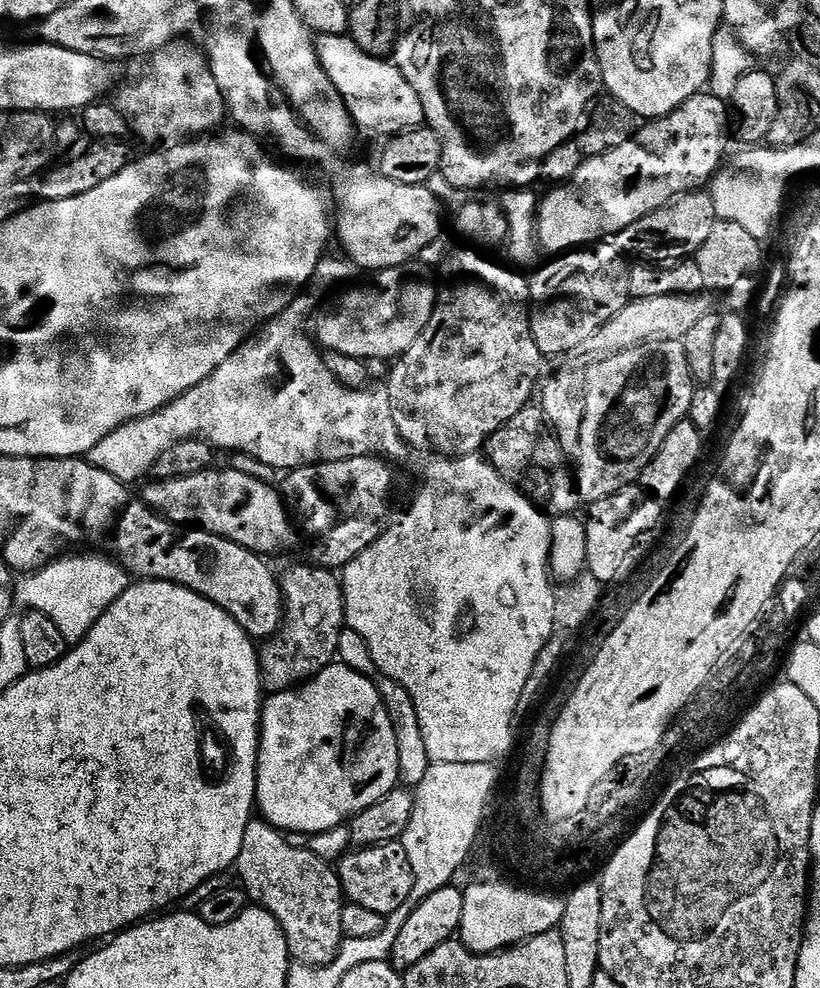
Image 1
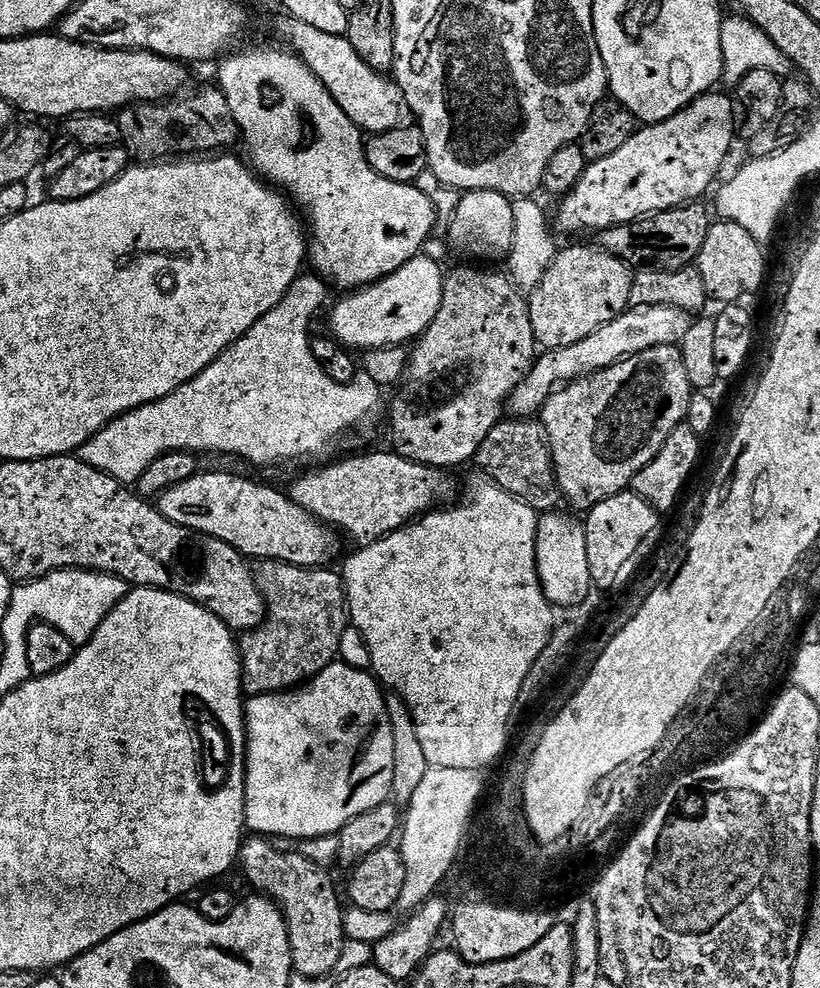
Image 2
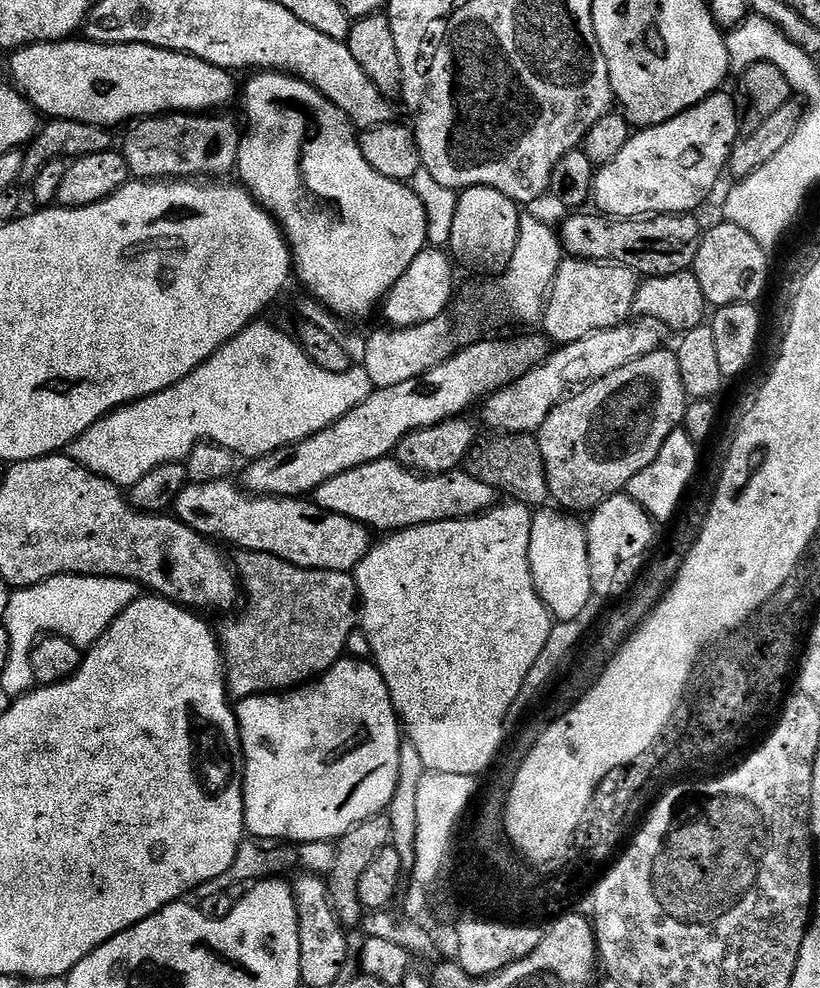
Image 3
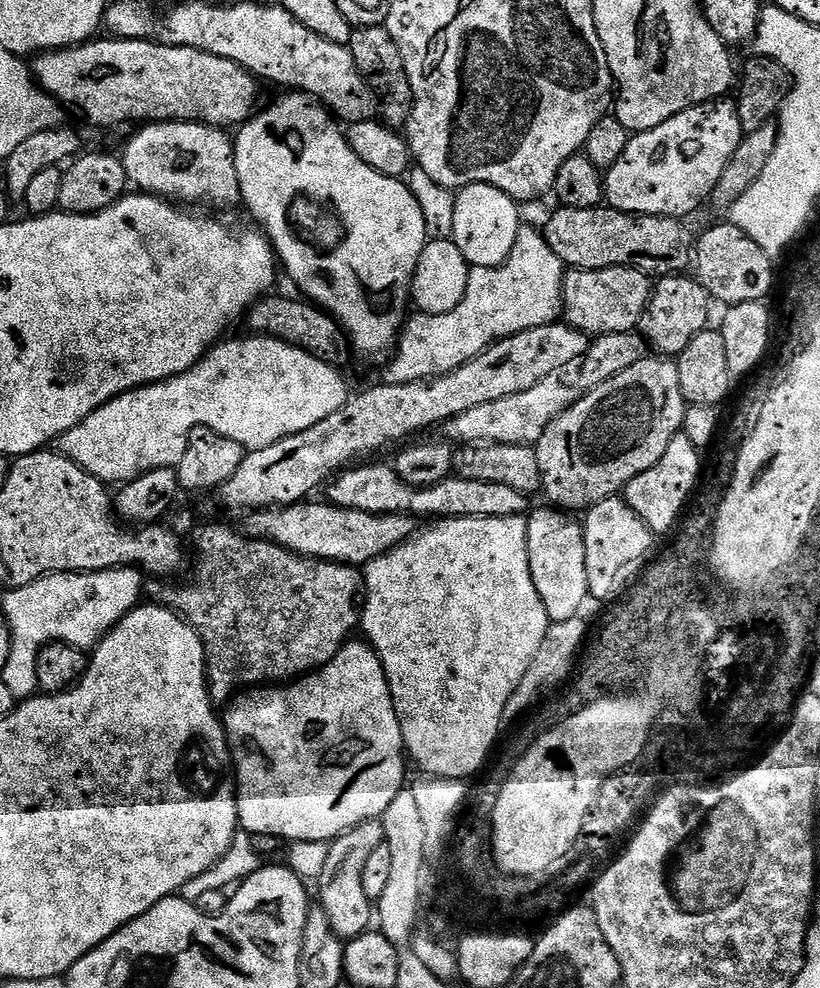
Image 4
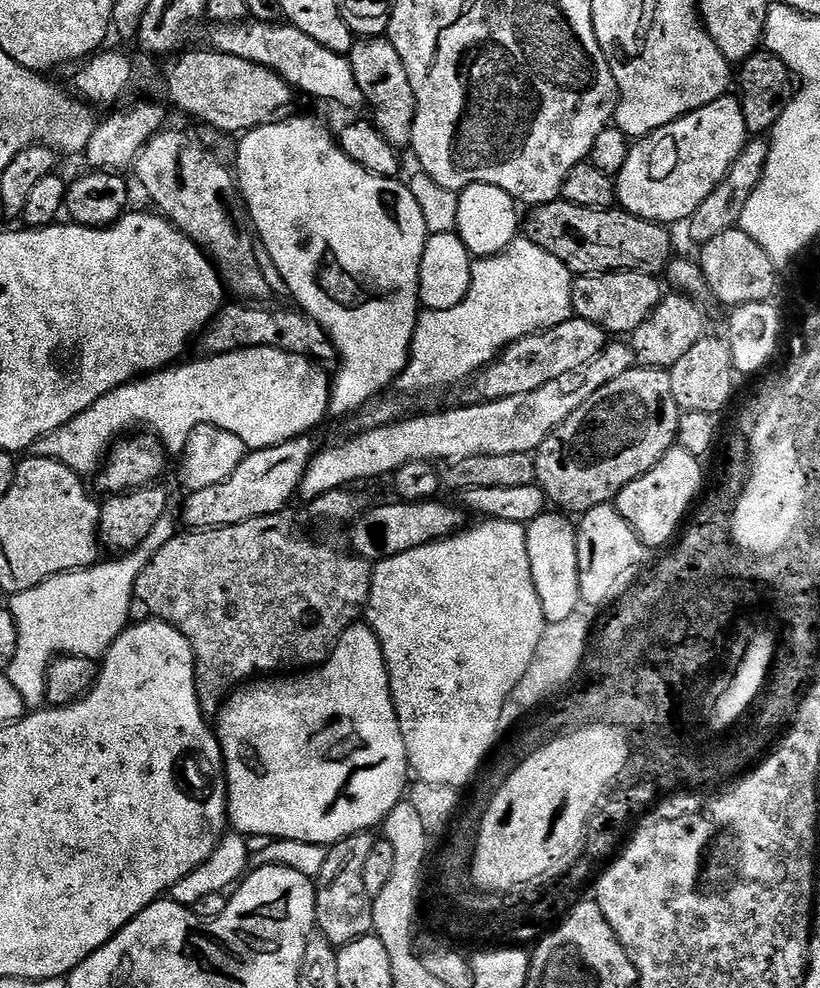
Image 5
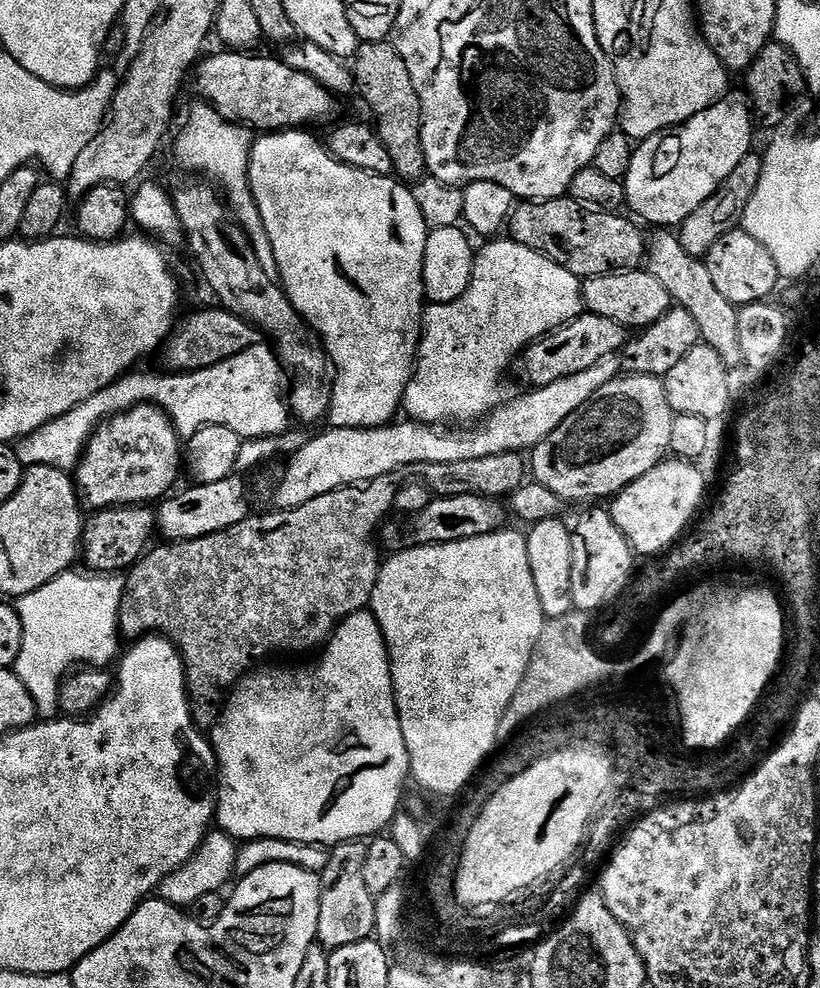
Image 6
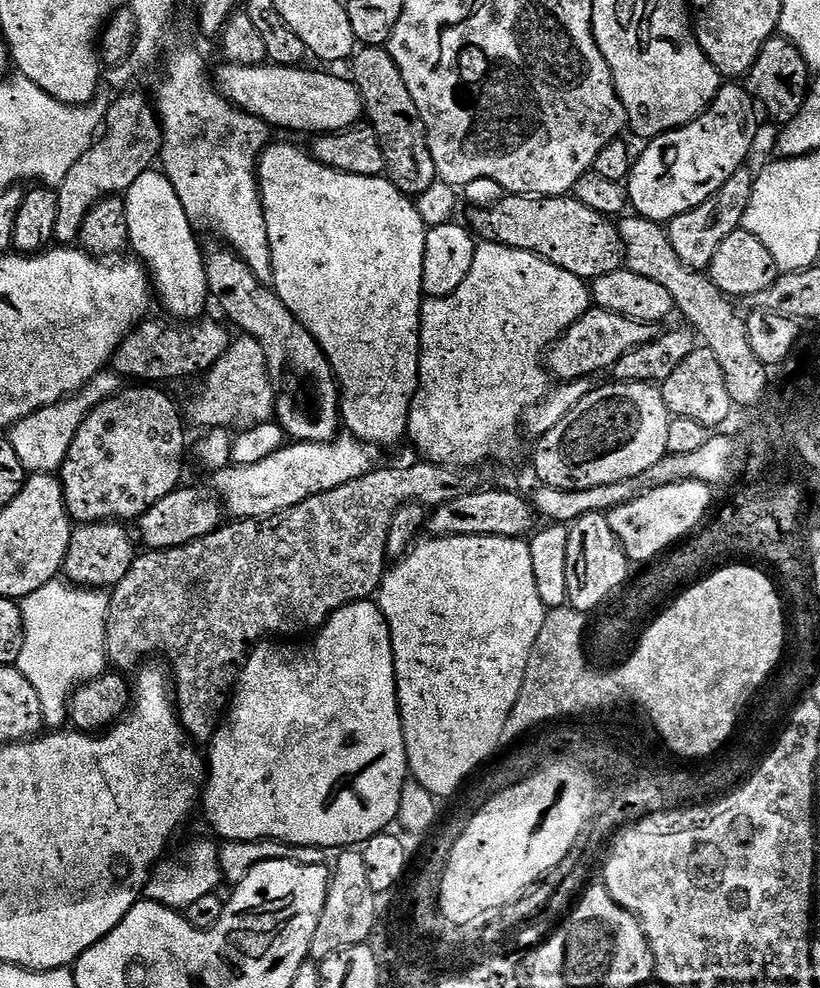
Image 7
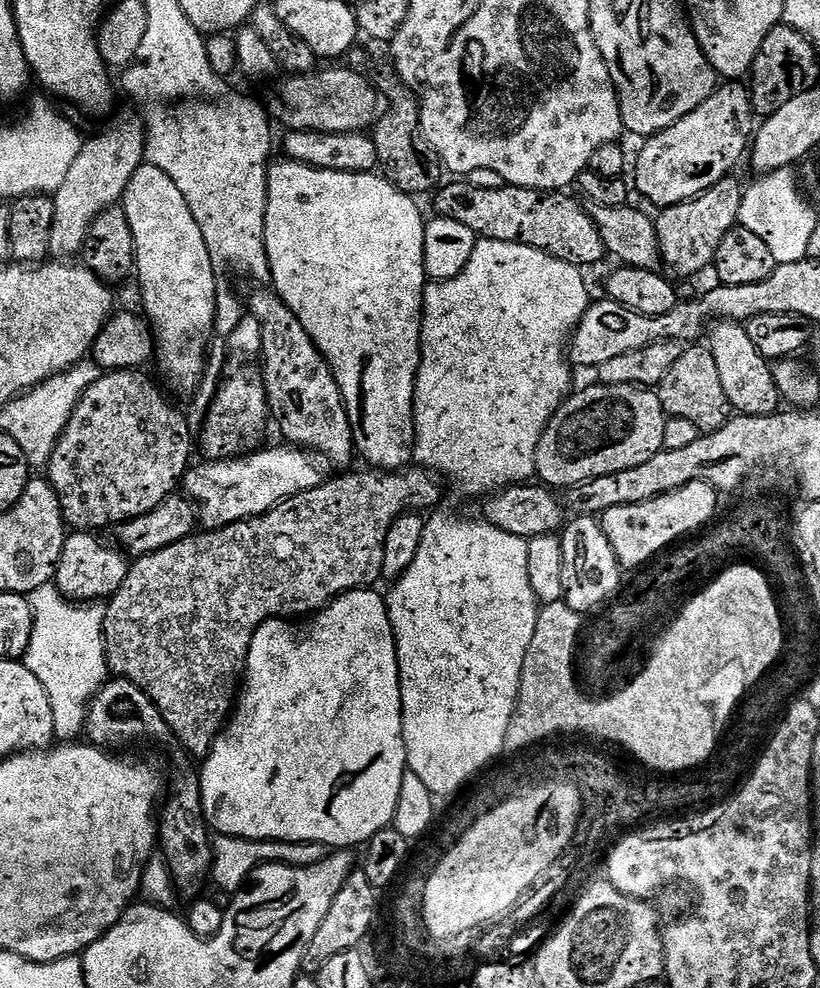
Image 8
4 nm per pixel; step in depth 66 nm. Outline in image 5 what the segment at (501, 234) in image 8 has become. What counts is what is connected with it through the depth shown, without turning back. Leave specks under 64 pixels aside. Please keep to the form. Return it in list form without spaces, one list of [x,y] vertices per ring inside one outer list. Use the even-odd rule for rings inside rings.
[[[563,198],[539,205],[528,220],[526,239],[554,254],[576,276],[598,276],[602,272],[646,272],[660,274],[674,258],[672,236],[667,227],[638,218],[619,207],[574,206]]]

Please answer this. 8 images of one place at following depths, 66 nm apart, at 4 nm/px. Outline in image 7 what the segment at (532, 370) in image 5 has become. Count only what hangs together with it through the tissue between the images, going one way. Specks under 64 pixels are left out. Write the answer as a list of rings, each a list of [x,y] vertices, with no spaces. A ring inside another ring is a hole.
[[[595,306],[589,307],[588,312],[580,320],[575,320],[562,335],[560,339],[548,349],[546,353],[546,367],[557,381],[567,382],[569,380],[583,380],[595,377],[595,372],[607,373],[630,350],[650,342],[658,335],[657,325],[643,324],[634,318],[626,318],[622,314],[614,314],[605,308]]]

